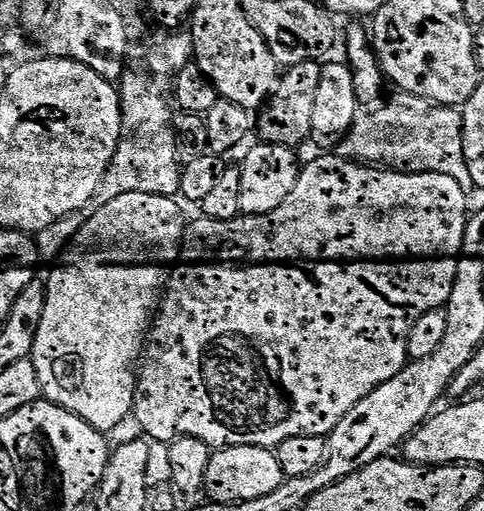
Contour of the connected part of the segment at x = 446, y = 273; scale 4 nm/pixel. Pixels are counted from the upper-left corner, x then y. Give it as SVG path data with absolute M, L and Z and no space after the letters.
M325 152L317 157L321 158L307 163L306 166L304 163L300 167L297 179L295 180L295 188L291 188L287 200L283 200L283 204L279 204L279 208L275 208L270 214L238 216L232 218L229 222L216 222L204 216L197 216L197 219L193 223L190 221L186 225L179 261L168 271L167 281L163 286L163 297L159 302L159 309L152 319L149 333L139 359L139 365L135 370L137 387L133 389L133 412L131 418L132 421L135 420L141 425L143 433L150 434L150 436L145 436L152 439L154 443L157 441L162 442L162 444L168 444L174 442L180 436L182 438L198 438L203 444L210 446L210 448L220 448L222 446L268 446L270 448L276 448L279 444L283 444L283 440L291 440L295 436L325 438L335 428L335 424L339 424L339 420L343 420L343 416L347 416L347 412L351 412L351 408L355 408L355 404L359 404L359 400L363 400L368 394L375 392L375 388L379 388L387 380L394 378L407 365L405 338L409 334L409 327L415 319L432 310L442 309L445 303L449 301L449 297L453 291L453 281L457 275L459 258L456 254L458 253L460 255L462 253L463 243L465 241L465 223L467 221L465 198L467 198L467 191L455 180L451 180L451 176L443 176L435 172L407 174L403 170L390 170L372 164L362 164L356 160L338 156L333 152Z

